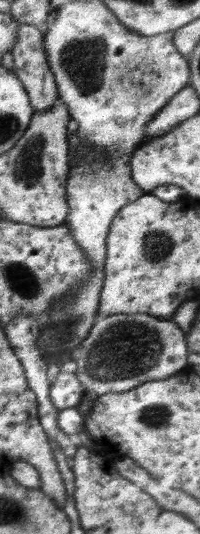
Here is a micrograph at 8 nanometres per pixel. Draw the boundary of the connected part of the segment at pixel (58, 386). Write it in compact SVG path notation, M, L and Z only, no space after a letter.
M66 371L59 372L49 388L50 400L59 410L78 406L84 393L86 391L75 373Z

